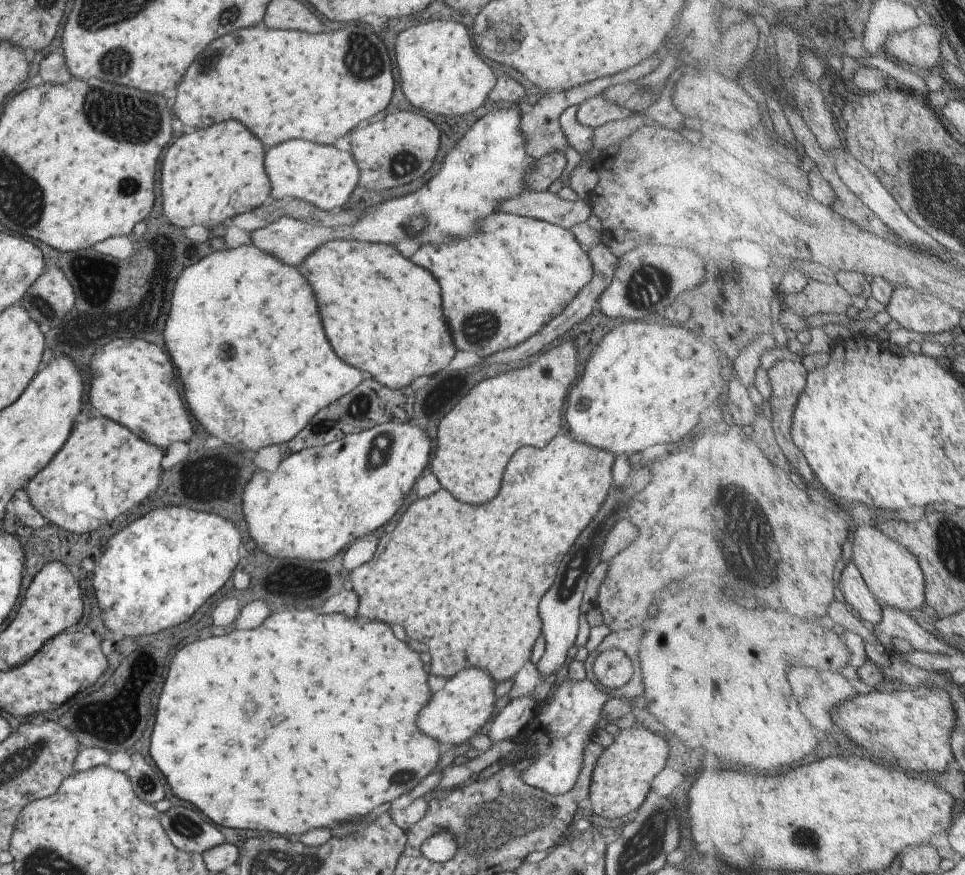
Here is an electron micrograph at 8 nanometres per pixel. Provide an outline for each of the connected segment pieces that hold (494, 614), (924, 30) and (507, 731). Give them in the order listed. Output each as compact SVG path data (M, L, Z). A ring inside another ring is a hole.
M571 435L555 436L545 448L523 446L517 452L513 452L513 456L509 458L509 464L505 466L501 488L499 488L497 496L493 496L485 504L479 504L479 506L463 504L463 502L455 500L443 488L437 490L435 494L427 496L427 498L415 500L399 516L399 526L379 538L373 558L367 564L348 572L353 585L352 590L357 592L357 596L359 596L357 616L359 618L369 618L369 620L377 618L377 620L387 622L387 624L399 624L409 638L415 638L415 640L423 642L427 646L429 656L431 656L431 672L429 674L439 674L439 676L449 678L449 676L453 676L455 672L459 672L463 668L477 666L479 670L487 672L489 678L496 685L503 681L513 680L515 674L523 667L525 662L529 661L533 645L541 632L541 620L537 616L537 602L549 590L549 586L553 584L558 570L557 566L564 558L563 554L569 552L569 548L571 548L575 536L579 534L579 530L583 528L584 531L593 520L593 516L596 516L599 512L599 508L603 506L603 500L605 500L612 487L611 468L613 463L613 454L611 452L589 448L589 446L577 442Z
M933 23L888 35L884 45L891 57L924 69L939 68L942 63L943 34Z
M529 696L513 698L504 706L495 718L492 718L490 729L485 734L491 745L502 740L516 737L518 733L527 725L533 712L539 707L540 703L535 702Z

